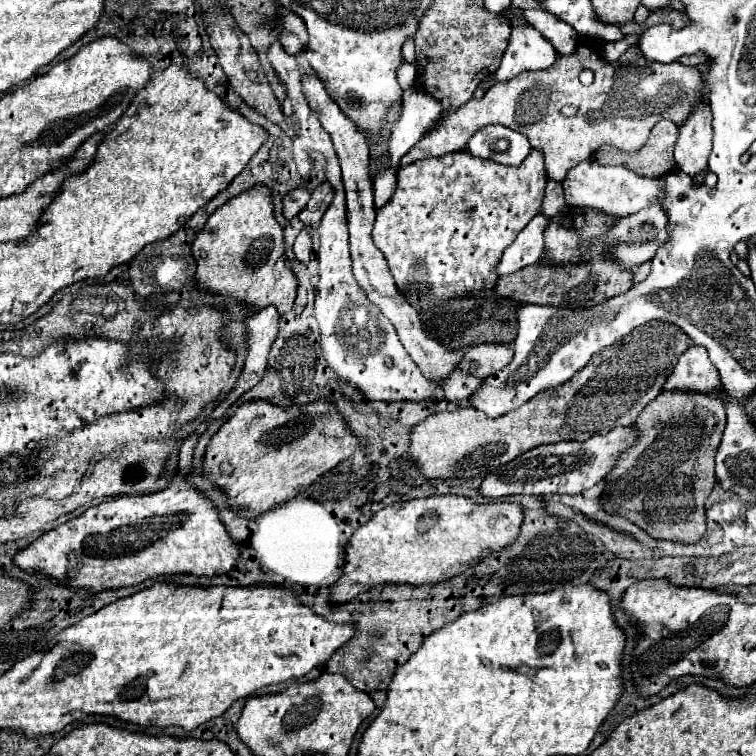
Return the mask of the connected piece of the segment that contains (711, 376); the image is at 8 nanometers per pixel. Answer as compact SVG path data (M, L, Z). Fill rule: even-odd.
M691 346L685 354L681 354L673 374L665 382L663 390L681 390L689 394L705 394L721 400L723 404L733 402L723 390L719 380L719 372L709 360L709 354L703 346Z

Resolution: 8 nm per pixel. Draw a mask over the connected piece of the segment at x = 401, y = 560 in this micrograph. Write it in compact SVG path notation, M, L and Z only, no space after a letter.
M427 496L395 502L359 526L347 548L343 576L331 592L333 602L349 602L373 584L435 584L469 570L491 552L509 546L521 530L525 508L515 502L477 504L467 496Z

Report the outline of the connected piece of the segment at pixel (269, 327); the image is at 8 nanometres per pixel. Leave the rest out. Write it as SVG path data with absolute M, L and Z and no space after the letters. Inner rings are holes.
M269 306L247 320L249 356L245 360L245 368L237 382L249 382L249 388L259 382L259 378L261 378L259 368L263 368L263 370L267 368L269 348L279 334L279 318L281 318L281 314L277 312L277 308ZM247 368L251 368L251 370L247 370Z

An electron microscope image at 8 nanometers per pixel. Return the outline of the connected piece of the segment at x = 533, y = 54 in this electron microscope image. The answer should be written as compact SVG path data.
M511 8L511 38L507 46L507 54L503 54L499 69L495 72L496 82L507 82L523 70L541 70L549 68L555 62L555 48L549 40L545 40L523 16L521 8Z

